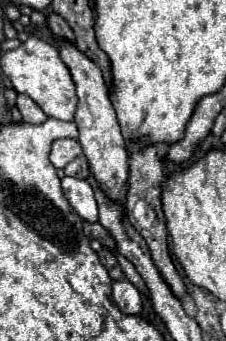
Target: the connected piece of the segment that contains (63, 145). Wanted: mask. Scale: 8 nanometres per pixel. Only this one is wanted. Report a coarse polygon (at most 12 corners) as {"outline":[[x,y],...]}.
{"outline":[[58,139],[52,145],[50,161],[64,169],[82,155],[76,139]]}

